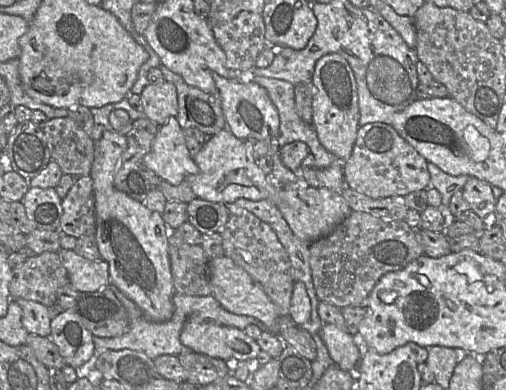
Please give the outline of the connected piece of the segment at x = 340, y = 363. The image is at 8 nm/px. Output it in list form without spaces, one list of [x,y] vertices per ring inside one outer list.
[[[324,323],[320,336],[336,366],[344,371],[350,371],[356,366],[359,348],[352,334],[333,324]]]

